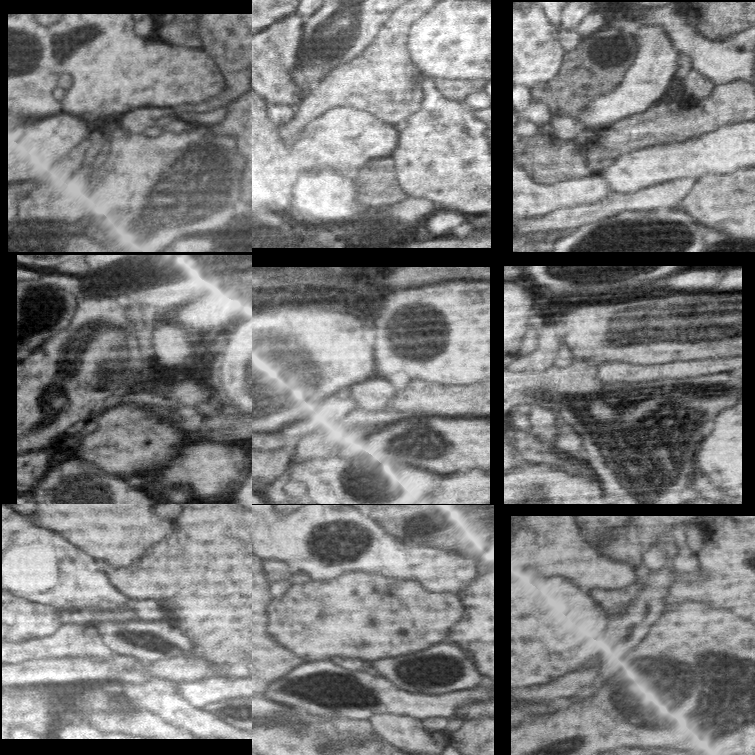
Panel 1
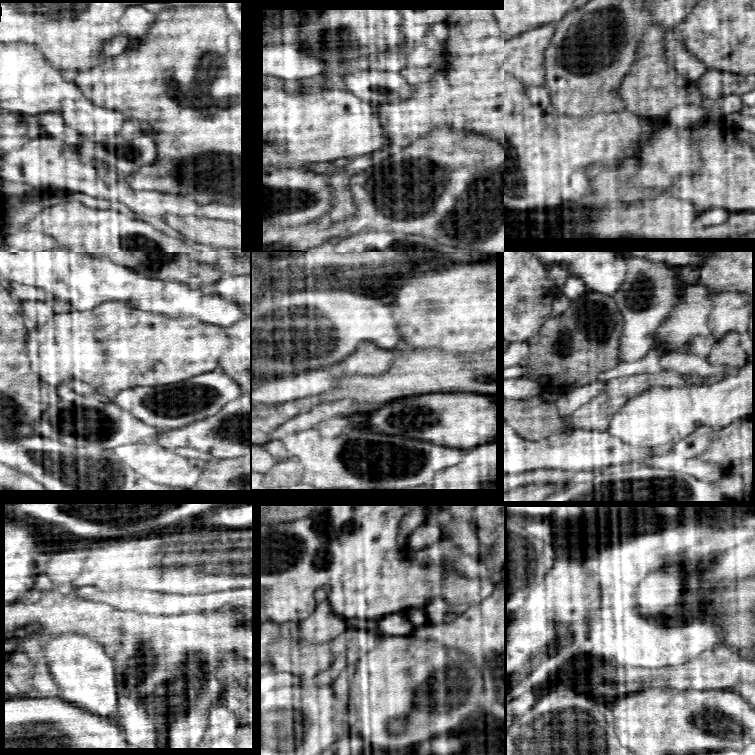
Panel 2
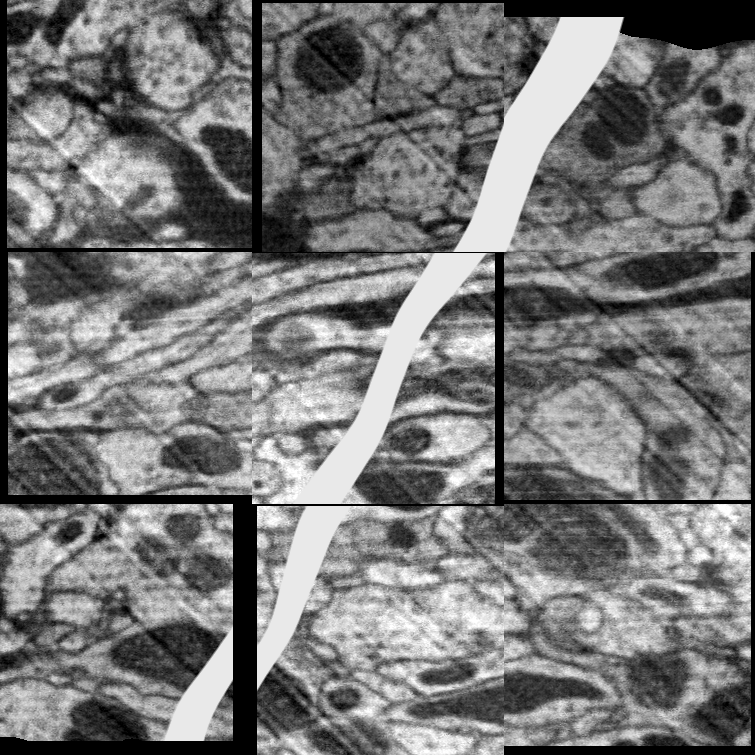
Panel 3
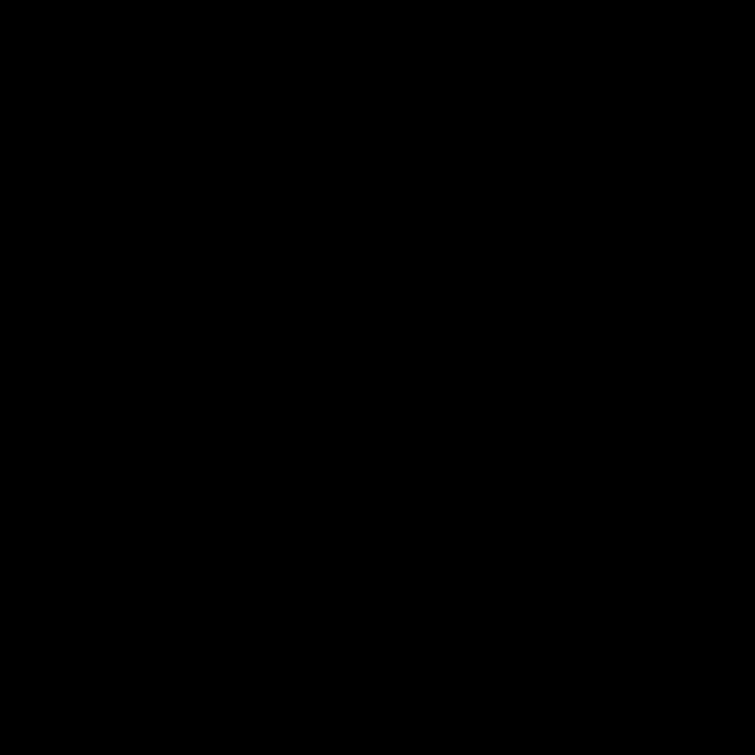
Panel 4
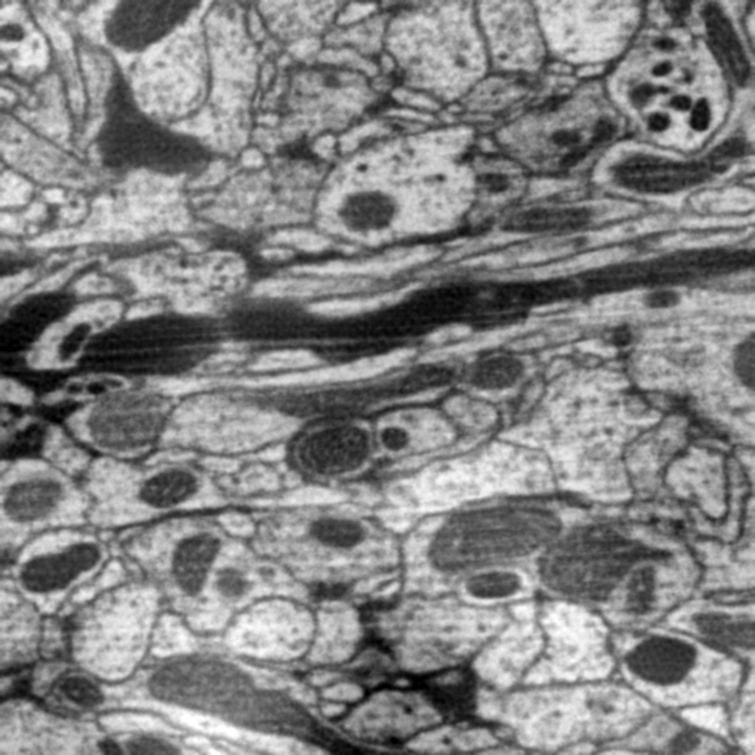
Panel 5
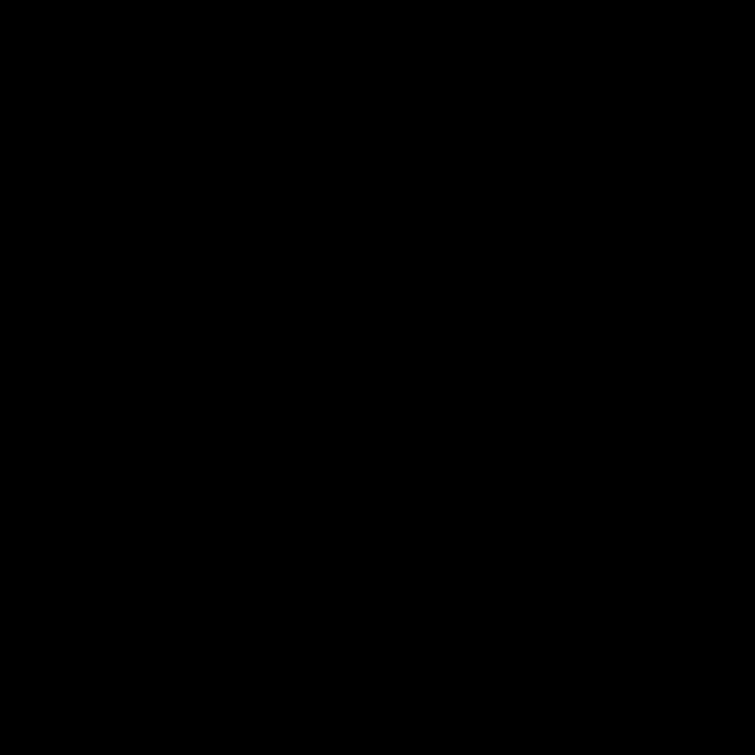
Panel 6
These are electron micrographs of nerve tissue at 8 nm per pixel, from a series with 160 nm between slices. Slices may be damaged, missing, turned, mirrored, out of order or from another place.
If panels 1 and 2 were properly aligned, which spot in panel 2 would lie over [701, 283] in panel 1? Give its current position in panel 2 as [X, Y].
[222, 518]

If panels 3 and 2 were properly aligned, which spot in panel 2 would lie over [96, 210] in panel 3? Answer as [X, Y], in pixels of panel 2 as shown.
[366, 728]

